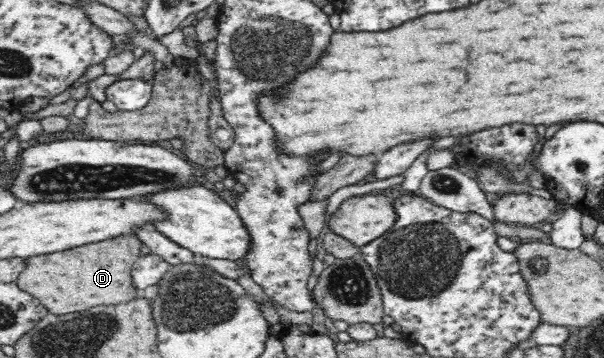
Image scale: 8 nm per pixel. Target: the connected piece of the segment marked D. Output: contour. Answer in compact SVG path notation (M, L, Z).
M124 234L100 243L84 245L80 249L68 249L68 253L26 258L25 268L20 272L17 285L38 299L47 313L52 315L76 313L94 305L116 305L122 301L130 301L132 297L136 297L130 271L136 263L142 244L135 234Z

